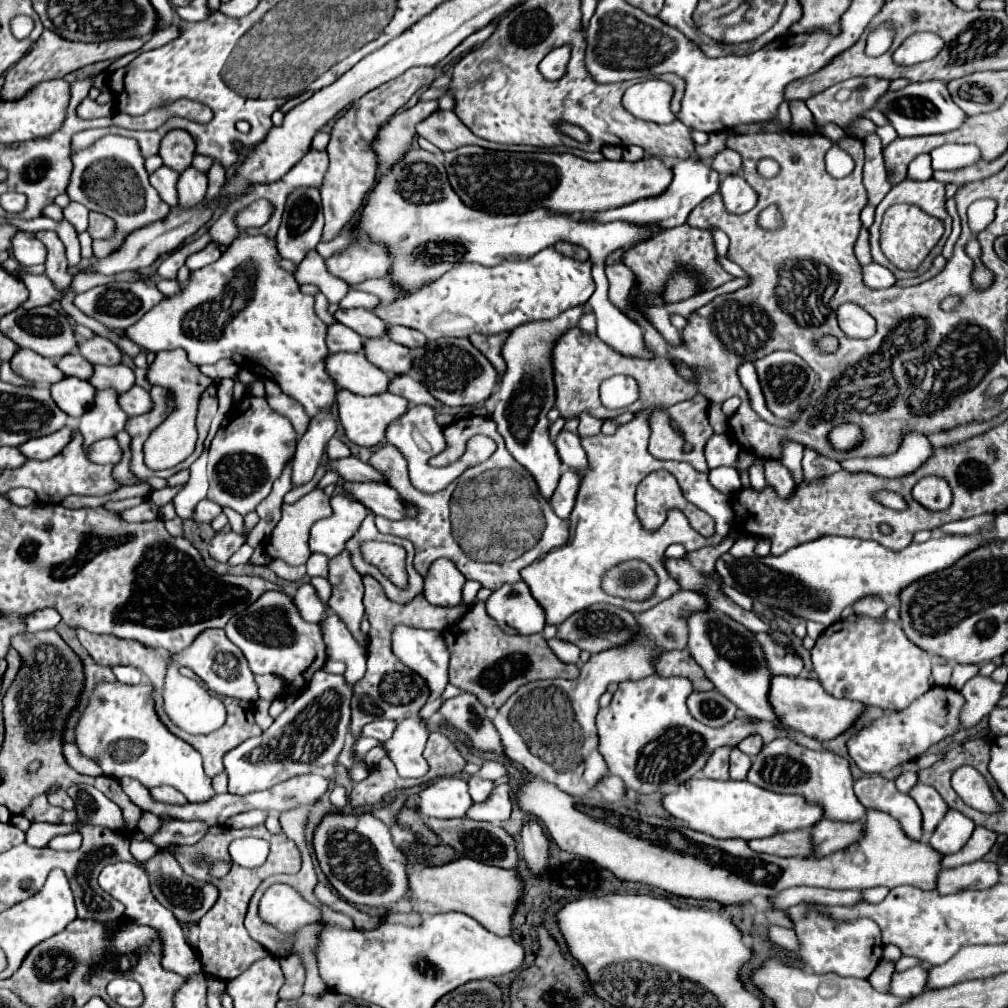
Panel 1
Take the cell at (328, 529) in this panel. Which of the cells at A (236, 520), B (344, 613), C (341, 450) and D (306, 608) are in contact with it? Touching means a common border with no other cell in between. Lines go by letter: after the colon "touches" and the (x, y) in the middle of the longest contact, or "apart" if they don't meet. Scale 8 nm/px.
A: apart
B: touches (338, 554)
C: apart
D: apart

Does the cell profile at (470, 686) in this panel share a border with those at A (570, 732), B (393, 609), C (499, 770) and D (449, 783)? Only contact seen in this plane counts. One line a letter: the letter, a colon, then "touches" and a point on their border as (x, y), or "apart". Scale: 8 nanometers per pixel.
A: touches (543, 679)
B: touches (456, 622)
C: apart
D: apart

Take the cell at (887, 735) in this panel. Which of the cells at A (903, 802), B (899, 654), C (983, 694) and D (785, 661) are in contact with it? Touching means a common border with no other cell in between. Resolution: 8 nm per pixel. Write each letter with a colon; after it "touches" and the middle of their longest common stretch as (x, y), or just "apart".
A: touches (874, 774)
B: touches (911, 703)
C: touches (961, 709)
D: apart

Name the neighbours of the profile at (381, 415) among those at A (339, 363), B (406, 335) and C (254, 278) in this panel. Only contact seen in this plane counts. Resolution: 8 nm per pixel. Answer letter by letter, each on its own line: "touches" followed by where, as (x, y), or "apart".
A: touches (360, 394)
B: apart
C: touches (335, 397)

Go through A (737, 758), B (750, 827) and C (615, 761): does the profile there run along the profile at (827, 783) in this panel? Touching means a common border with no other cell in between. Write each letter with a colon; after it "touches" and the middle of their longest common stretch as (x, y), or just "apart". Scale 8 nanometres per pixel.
A: touches (749, 769)
B: touches (789, 794)
C: touches (795, 742)

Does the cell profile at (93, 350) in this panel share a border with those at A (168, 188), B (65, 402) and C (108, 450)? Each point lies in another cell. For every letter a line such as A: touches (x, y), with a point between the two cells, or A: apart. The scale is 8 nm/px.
A: apart
B: apart
C: apart

